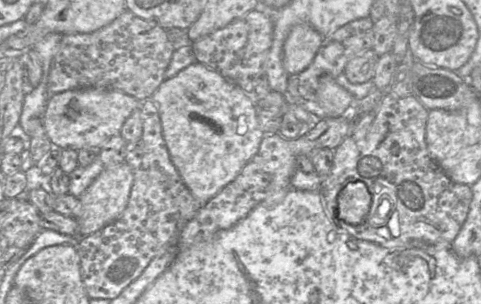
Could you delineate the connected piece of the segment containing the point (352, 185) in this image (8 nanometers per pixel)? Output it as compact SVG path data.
M362 181L350 182L338 196L339 217L351 225L360 225L366 219L372 196Z

